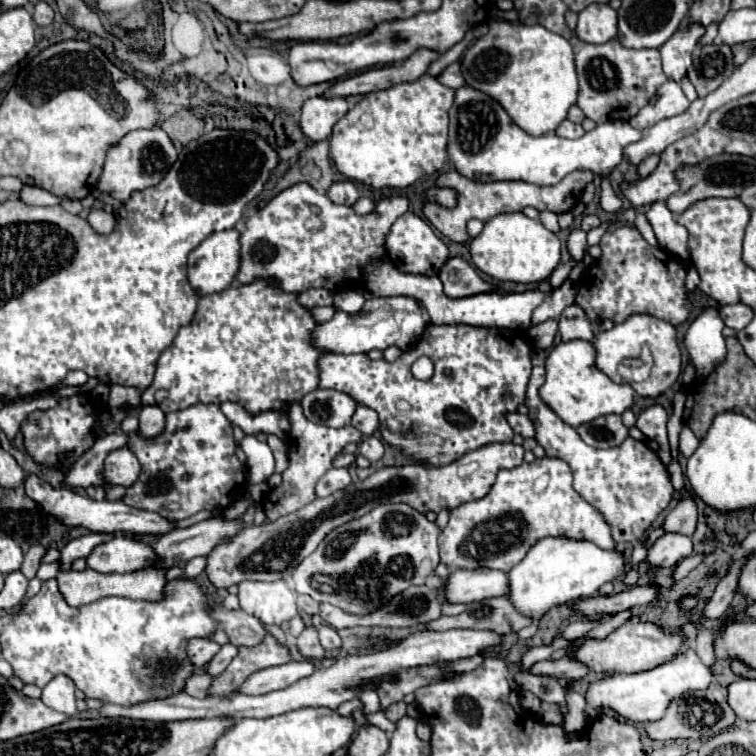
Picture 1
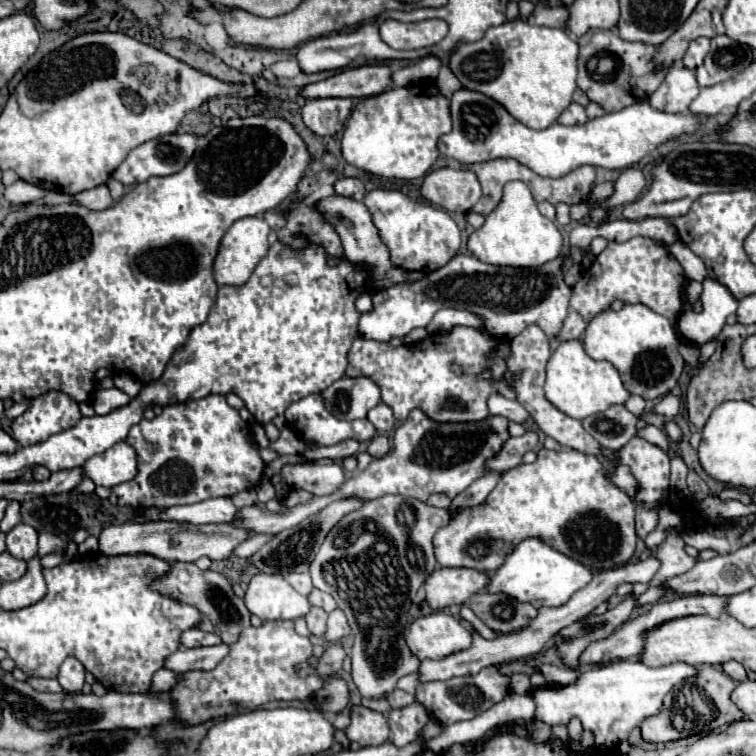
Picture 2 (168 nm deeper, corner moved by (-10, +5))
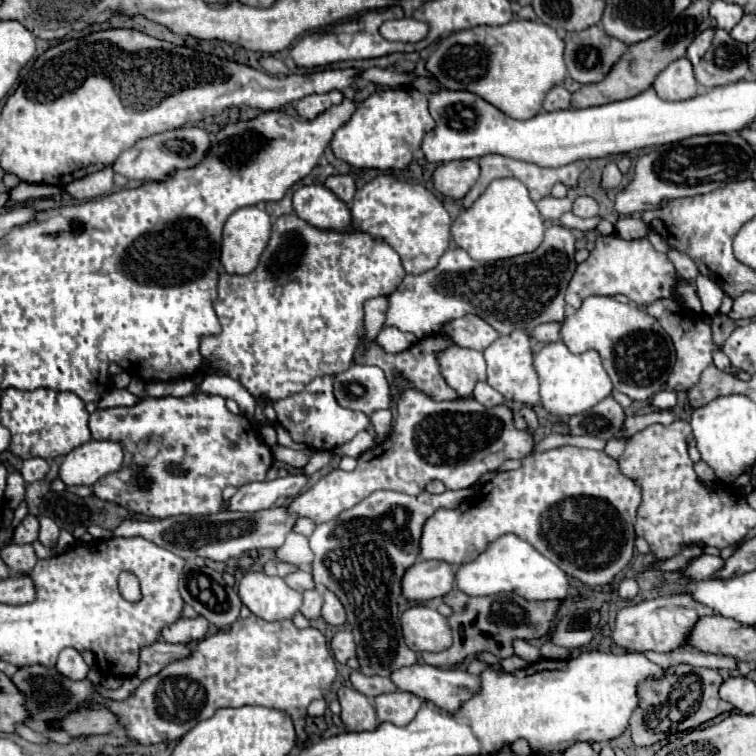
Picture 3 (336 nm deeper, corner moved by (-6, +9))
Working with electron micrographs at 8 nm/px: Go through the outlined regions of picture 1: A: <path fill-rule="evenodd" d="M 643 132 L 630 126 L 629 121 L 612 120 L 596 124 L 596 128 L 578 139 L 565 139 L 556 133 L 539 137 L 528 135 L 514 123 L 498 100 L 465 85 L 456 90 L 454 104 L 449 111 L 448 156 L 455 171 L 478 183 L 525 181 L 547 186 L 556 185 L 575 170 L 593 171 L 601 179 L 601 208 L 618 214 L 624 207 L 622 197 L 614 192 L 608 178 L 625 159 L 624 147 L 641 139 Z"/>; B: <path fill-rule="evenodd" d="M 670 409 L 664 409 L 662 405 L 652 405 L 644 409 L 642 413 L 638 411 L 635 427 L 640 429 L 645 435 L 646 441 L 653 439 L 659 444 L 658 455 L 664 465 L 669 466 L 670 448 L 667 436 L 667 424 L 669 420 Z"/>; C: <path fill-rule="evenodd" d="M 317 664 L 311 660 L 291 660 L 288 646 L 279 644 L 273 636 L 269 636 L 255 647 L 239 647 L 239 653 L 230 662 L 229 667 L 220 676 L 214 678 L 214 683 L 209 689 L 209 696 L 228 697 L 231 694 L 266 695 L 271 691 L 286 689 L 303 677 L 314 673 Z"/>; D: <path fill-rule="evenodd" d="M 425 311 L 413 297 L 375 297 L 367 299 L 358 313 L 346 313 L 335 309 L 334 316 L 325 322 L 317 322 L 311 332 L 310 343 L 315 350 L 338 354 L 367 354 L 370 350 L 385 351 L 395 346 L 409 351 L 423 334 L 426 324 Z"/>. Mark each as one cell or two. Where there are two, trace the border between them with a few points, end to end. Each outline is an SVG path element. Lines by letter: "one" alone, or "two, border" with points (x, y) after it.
A: one
B: one
C: two, border (291, 660), (255, 670), (239, 685), (237, 691)
D: one

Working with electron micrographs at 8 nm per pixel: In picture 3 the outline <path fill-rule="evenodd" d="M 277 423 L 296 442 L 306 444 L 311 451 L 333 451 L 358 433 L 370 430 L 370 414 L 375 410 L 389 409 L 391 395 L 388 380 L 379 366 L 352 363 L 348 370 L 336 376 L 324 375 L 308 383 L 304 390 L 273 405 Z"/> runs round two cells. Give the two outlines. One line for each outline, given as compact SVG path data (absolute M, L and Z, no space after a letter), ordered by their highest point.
M352 363L348 370L333 376L333 393L340 406L361 411L367 416L375 410L392 408L388 380L379 366Z
M331 375L315 378L304 387L304 390L278 400L273 407L279 426L286 429L293 440L306 444L307 449L311 449L311 451L333 451L334 448L353 440L358 433L371 428L367 414L346 409L338 404L333 393Z

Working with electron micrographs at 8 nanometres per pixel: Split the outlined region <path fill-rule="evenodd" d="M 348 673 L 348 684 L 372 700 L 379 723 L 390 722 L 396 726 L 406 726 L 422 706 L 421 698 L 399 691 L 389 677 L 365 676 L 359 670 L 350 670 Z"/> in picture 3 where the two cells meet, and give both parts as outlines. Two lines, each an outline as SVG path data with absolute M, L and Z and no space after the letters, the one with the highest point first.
M359 670L348 672L350 674L350 682L348 684L354 689L369 697L370 700L380 694L391 694L399 692L398 687L389 677L382 676L365 676Z
M399 691L380 694L372 699L379 723L390 722L396 726L406 726L412 722L422 706L422 699L415 694Z

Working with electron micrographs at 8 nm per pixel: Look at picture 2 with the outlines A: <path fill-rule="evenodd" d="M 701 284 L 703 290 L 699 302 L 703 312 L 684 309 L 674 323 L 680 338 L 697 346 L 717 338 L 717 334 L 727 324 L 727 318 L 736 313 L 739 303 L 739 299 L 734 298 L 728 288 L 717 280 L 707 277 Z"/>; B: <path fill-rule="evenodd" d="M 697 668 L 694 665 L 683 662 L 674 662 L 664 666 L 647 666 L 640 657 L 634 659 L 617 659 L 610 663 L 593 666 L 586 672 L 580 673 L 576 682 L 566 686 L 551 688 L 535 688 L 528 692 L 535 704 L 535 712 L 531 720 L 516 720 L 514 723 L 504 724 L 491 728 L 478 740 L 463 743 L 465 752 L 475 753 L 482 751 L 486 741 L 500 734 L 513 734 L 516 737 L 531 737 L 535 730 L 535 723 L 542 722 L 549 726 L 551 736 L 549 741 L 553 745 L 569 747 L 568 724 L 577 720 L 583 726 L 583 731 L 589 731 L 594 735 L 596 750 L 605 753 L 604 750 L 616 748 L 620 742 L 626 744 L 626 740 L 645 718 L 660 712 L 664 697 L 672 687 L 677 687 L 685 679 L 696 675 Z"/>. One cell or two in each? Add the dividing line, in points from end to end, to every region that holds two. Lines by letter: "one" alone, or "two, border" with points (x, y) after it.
A: one
B: one

